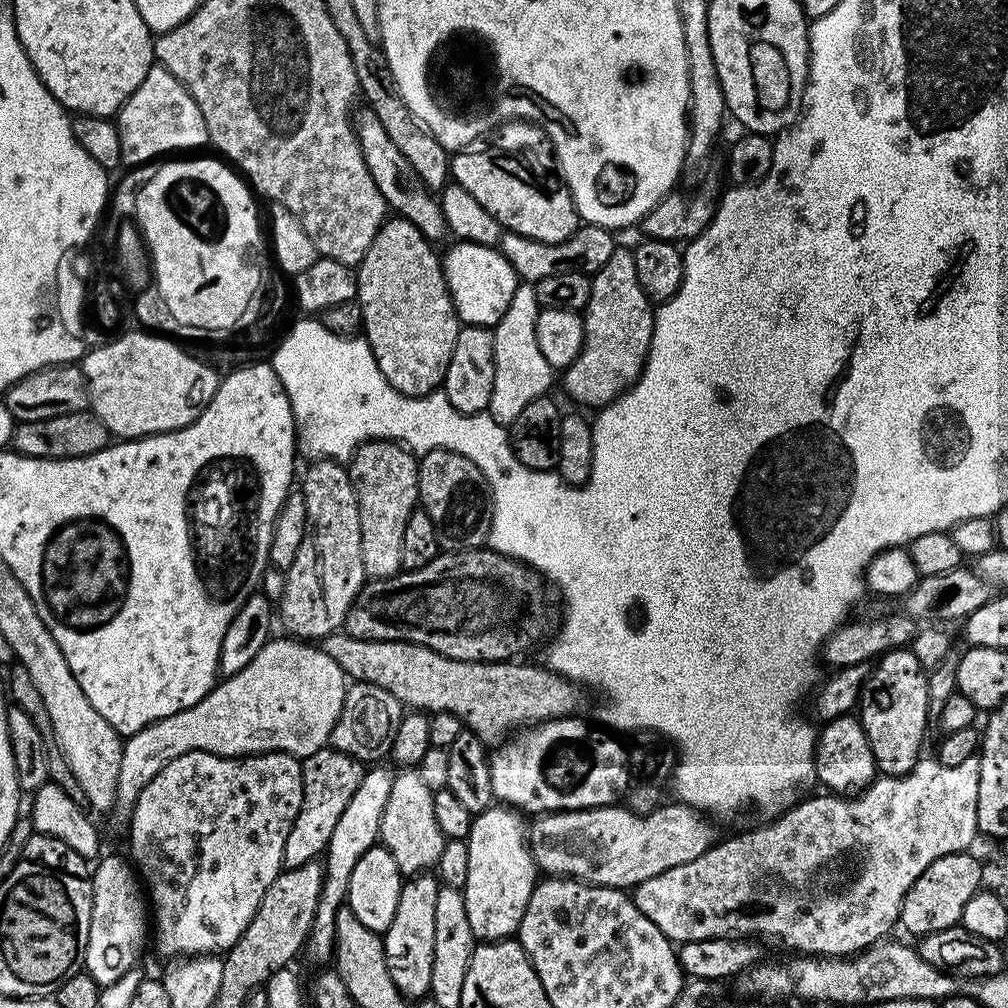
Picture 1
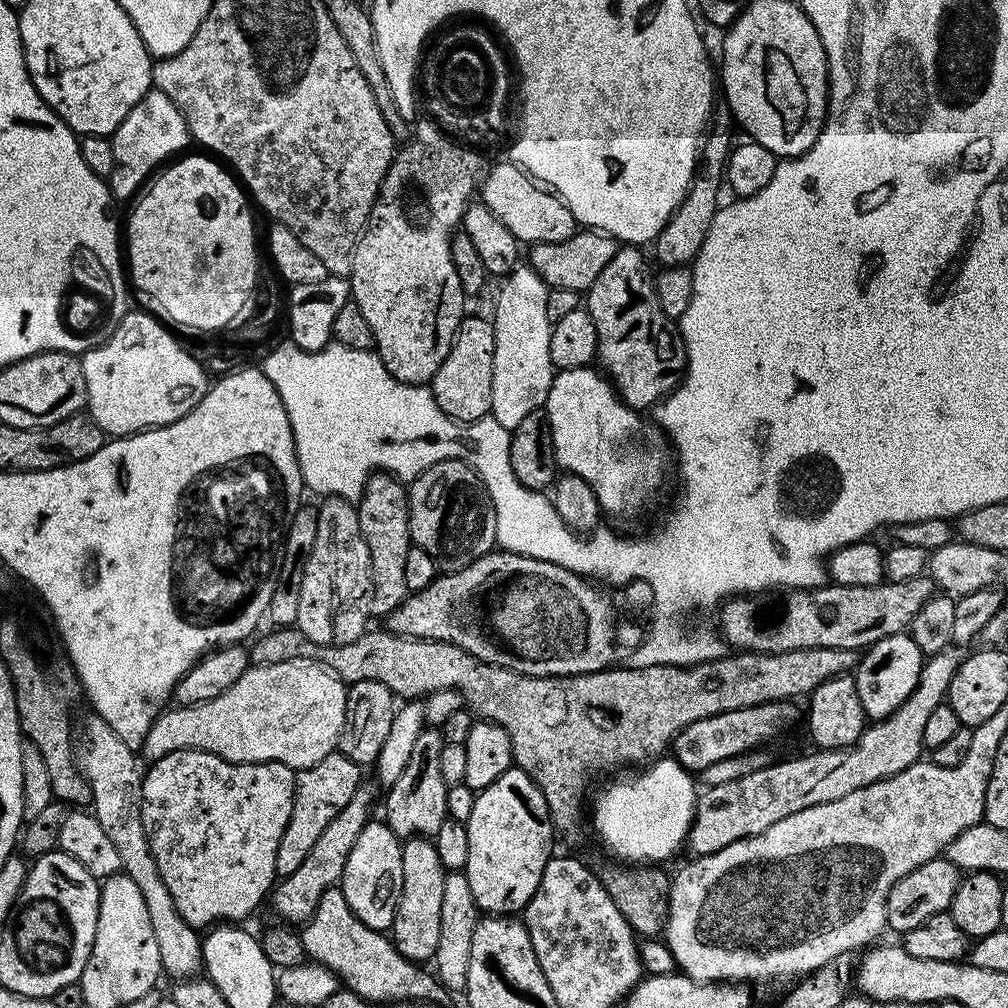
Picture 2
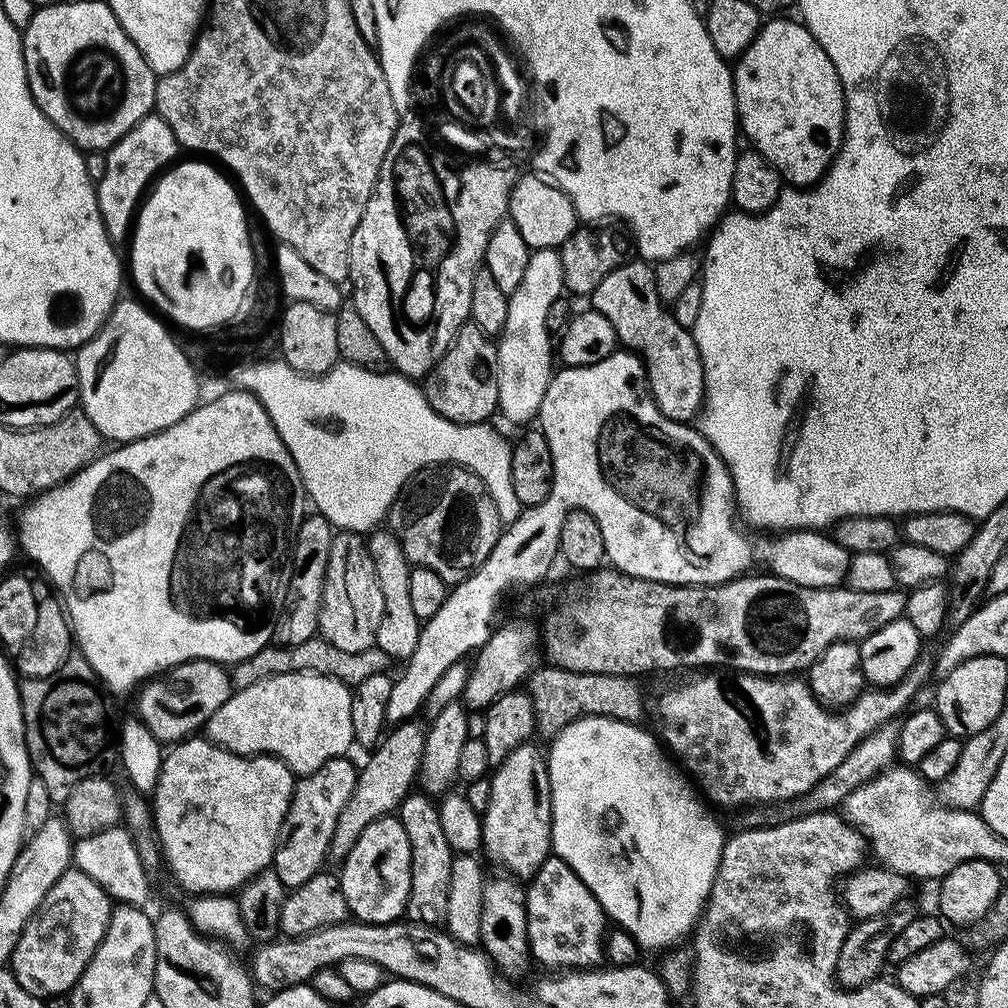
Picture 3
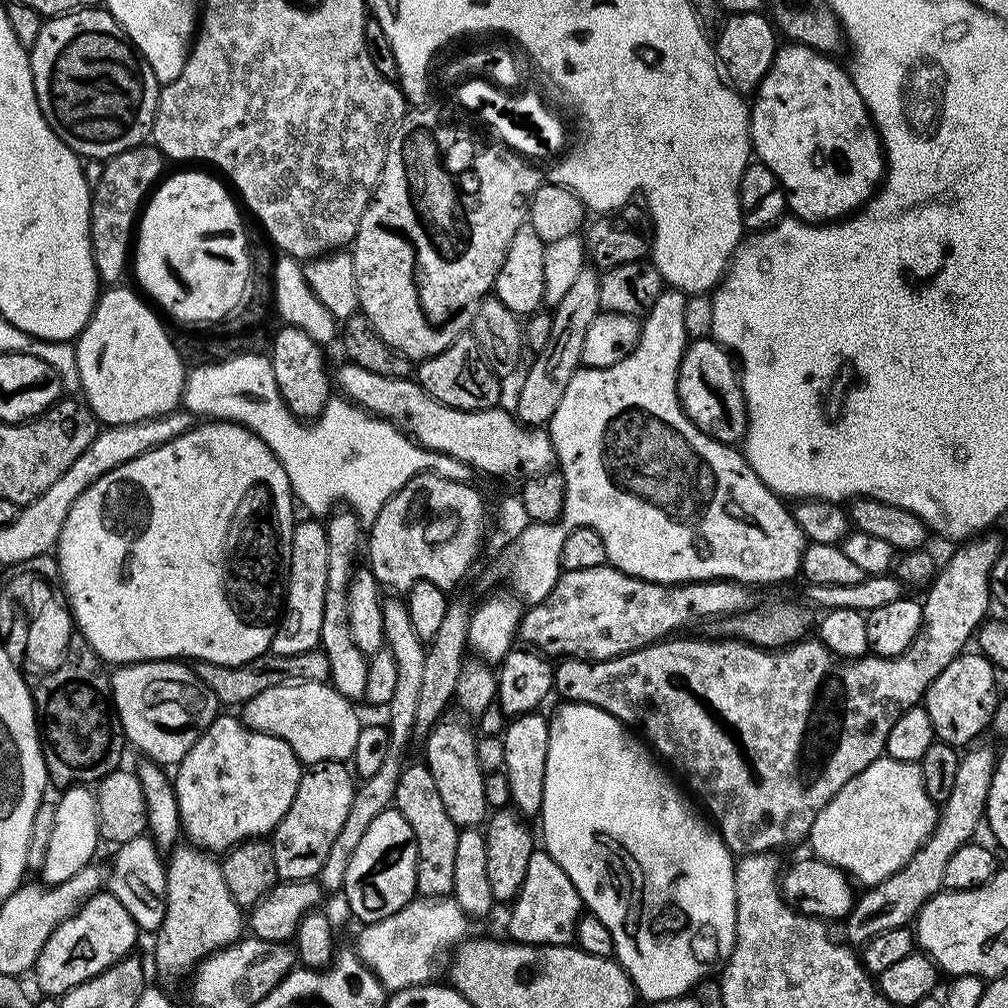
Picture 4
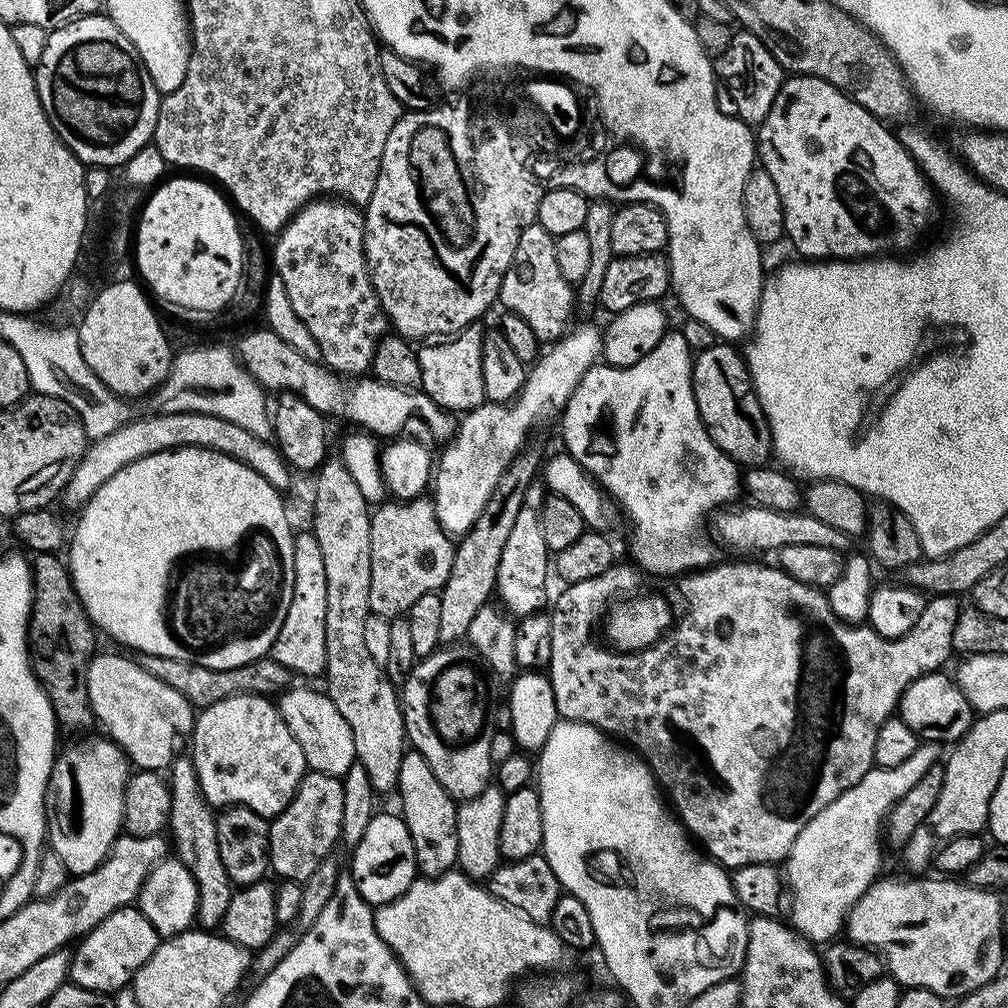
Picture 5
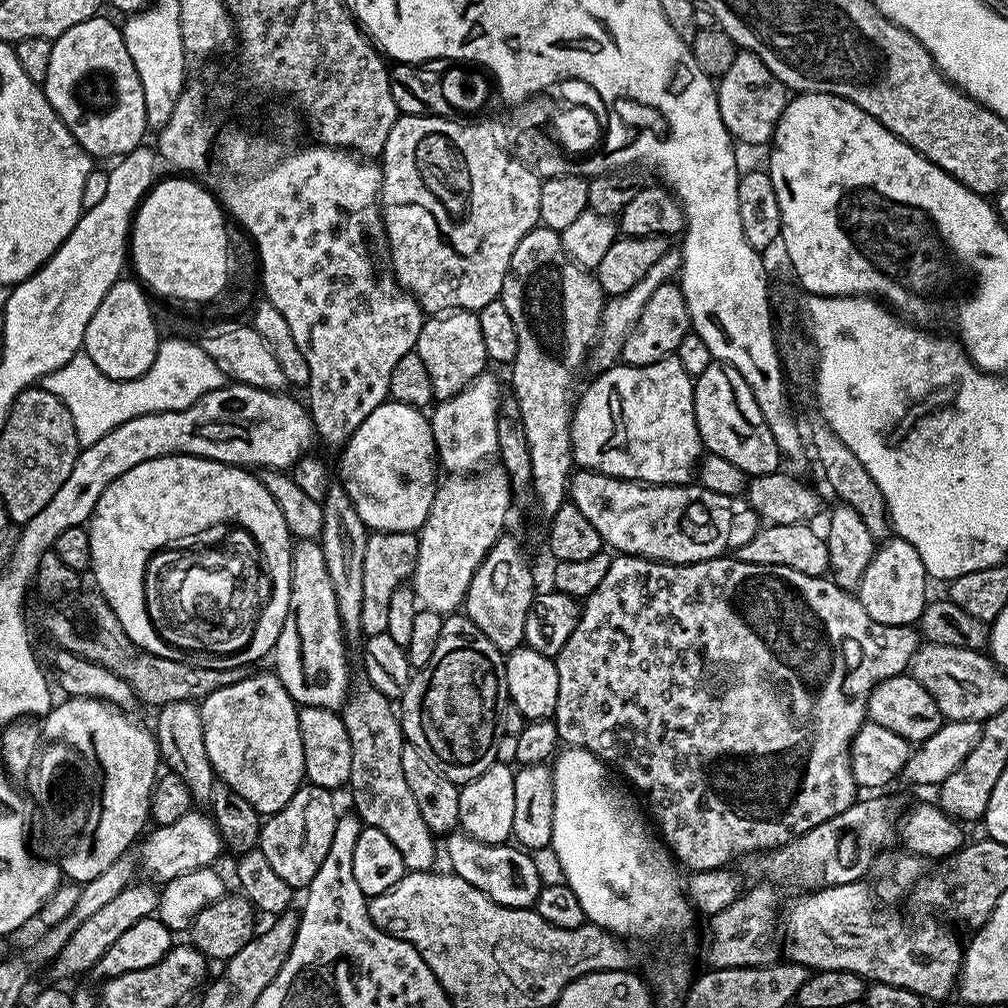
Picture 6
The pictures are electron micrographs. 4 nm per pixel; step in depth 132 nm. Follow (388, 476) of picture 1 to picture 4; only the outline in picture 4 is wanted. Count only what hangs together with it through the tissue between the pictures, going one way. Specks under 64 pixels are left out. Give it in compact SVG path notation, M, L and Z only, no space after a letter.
M385 599L382 603L382 626L384 627L384 643L394 654L394 662L398 662L398 683L394 689L394 698L386 706L388 720L388 749L386 759L382 762L382 767L378 769L378 774L370 778L360 780L354 802L350 806L350 811L346 814L346 822L342 825L342 830L338 833L338 838L334 838L330 846L330 854L326 857L326 862L322 862L322 870L319 874L321 888L325 893L339 893L346 882L346 866L350 866L350 858L354 858L354 850L358 850L358 842L362 842L362 834L366 834L370 822L378 818L386 809L393 807L396 799L396 787L400 772L406 766L404 751L408 748L408 743L414 740L416 731L416 715L418 714L418 697L422 691L422 673L426 666L426 644L418 638L417 631L414 630L413 623L410 622L408 605L403 599Z

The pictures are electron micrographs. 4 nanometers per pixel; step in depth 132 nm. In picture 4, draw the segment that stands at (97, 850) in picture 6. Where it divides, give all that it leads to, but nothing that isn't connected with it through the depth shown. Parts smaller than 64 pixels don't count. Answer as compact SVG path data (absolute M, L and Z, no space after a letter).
M73 786L63 789L61 800L55 801L54 831L50 833L50 846L46 846L46 862L38 869L45 885L51 886L74 878L78 870L93 863L96 843L101 843L100 823L96 813L96 798L88 786Z

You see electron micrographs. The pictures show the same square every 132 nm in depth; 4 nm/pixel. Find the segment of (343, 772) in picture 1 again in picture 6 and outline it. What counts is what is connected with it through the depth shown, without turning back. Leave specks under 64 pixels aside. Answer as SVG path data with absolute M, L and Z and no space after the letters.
M303 783L300 789L272 816L260 825L259 847L266 854L266 862L293 890L307 889L308 883L318 874L318 866L326 859L330 851L330 842L334 838L334 826L338 809L336 800L329 789Z

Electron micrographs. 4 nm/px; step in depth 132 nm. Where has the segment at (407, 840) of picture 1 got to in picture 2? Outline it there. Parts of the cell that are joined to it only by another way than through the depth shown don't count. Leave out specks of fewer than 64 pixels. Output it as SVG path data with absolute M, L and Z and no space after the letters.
M425 727L424 732L418 734L414 742L410 762L402 769L398 782L394 782L387 789L388 797L384 800L382 820L396 836L435 837L438 826L442 826L442 822L446 819L448 784L442 778L442 770L438 767L438 758L442 754L444 744L444 733L439 727Z

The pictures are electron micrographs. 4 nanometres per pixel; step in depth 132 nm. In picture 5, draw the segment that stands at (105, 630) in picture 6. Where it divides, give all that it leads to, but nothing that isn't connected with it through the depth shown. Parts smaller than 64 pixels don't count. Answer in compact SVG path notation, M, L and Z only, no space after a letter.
M141 655L138 662L147 672L154 674L154 678L166 682L166 686L174 686L174 690L178 690L178 694L185 696L197 709L208 708L214 702L222 702L222 698L242 694L276 698L294 680L293 673L289 672L286 666L282 666L282 662L272 659L271 655L263 656L254 662L246 662L246 666L234 666L230 670L210 670L206 666L198 666L185 660L161 656Z

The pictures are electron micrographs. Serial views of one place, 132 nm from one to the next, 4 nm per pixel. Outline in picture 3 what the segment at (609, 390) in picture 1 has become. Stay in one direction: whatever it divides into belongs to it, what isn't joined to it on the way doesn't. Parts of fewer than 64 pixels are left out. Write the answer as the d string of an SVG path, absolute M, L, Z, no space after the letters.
M639 258L625 259L598 286L590 297L591 307L614 326L617 341L644 361L648 388L658 410L666 418L681 422L697 419L704 402L704 367L691 331L679 325L661 300L651 263Z

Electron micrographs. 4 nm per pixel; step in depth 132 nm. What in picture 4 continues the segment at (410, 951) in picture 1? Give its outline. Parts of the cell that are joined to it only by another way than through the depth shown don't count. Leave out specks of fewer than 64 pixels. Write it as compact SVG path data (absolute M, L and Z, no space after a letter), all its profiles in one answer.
M409 763L401 770L394 807L410 822L410 830L414 830L417 893L424 898L448 898L454 886L454 853L460 829L450 822L450 814L446 814L446 806L442 806L434 774L430 774L427 763L419 763Z

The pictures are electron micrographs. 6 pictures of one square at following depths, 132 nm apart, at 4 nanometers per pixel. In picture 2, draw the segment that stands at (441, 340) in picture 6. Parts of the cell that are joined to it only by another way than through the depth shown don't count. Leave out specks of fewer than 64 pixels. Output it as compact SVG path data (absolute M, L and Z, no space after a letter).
M465 315L456 331L456 341L446 354L446 362L438 366L438 374L430 382L432 397L451 420L469 424L481 420L492 411L494 390L494 330L495 323L484 316Z

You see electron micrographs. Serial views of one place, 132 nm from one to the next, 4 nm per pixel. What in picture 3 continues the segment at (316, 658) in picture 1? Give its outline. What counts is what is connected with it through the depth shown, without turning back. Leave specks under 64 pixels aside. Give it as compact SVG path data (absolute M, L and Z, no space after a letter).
M291 672L290 674L278 674L277 676L266 678L262 682L254 682L254 686L235 689L232 693L232 697L226 702L222 702L222 706L218 706L218 710L209 718L206 725L206 736L212 743L217 744L219 748L225 748L239 756L276 756L297 777L301 777L310 774L314 770L318 770L318 766L322 766L334 758L349 755L350 750L348 750L348 747L353 747L354 744L352 738L354 726L350 722L351 705L352 688L340 680L335 680L333 676L324 676L320 672Z

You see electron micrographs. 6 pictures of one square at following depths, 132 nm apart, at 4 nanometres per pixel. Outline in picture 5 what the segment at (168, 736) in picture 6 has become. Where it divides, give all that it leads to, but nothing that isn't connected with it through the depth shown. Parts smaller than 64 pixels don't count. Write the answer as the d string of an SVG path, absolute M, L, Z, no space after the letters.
M177 755L167 769L166 779L170 789L170 818L167 831L172 832L170 840L174 845L174 856L182 862L182 866L186 866L186 870L190 870L198 886L195 923L204 930L219 929L224 922L226 906L230 906L234 885L230 874L226 874L226 866L222 866L222 858L218 851L217 813L198 786L198 774L192 765L191 755Z

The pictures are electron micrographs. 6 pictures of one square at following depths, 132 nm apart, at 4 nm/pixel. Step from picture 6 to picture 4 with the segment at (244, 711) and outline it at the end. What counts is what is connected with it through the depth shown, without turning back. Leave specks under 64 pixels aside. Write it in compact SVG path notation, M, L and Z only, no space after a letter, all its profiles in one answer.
M217 715L215 722L190 746L186 758L174 768L174 787L178 798L178 814L183 835L206 852L223 854L244 840L264 838L271 834L278 822L290 810L302 765L282 738L249 728L239 715Z

